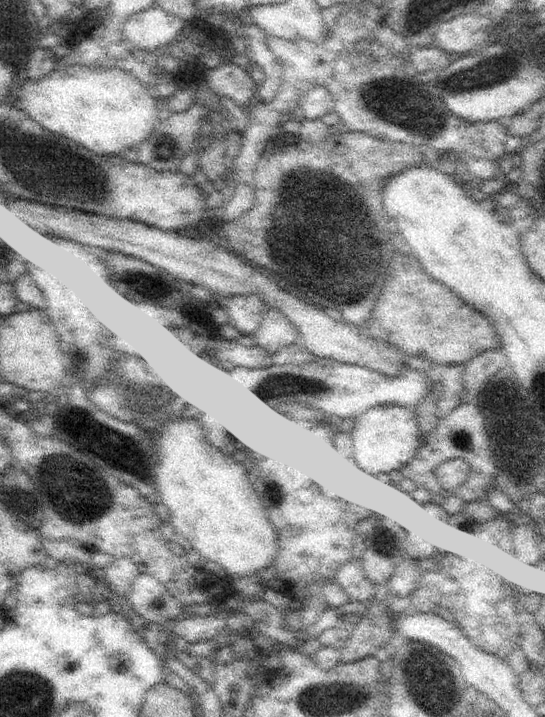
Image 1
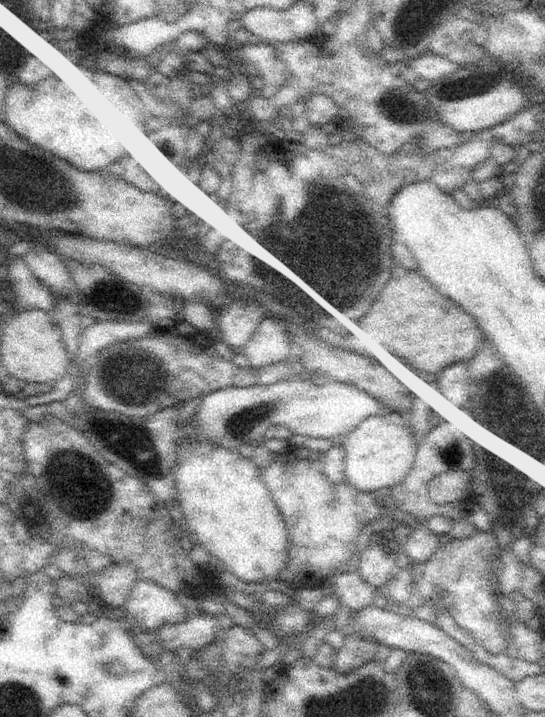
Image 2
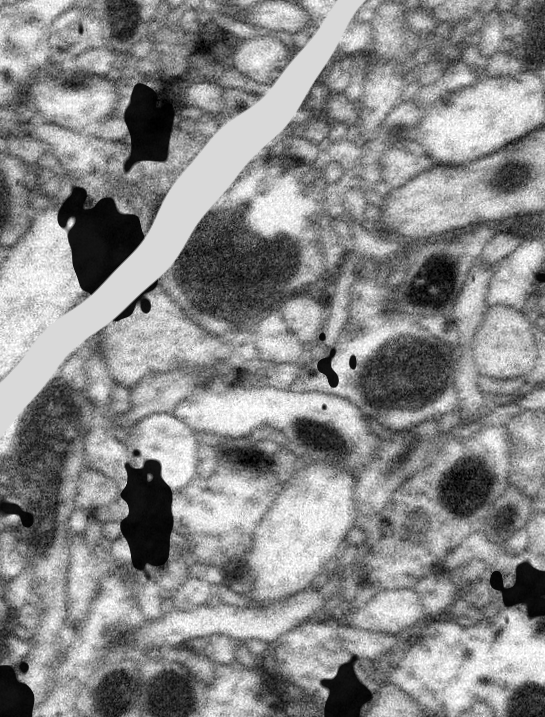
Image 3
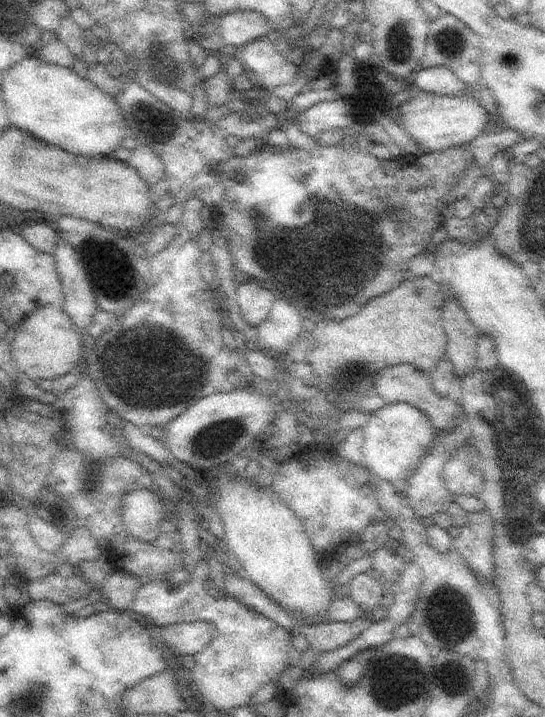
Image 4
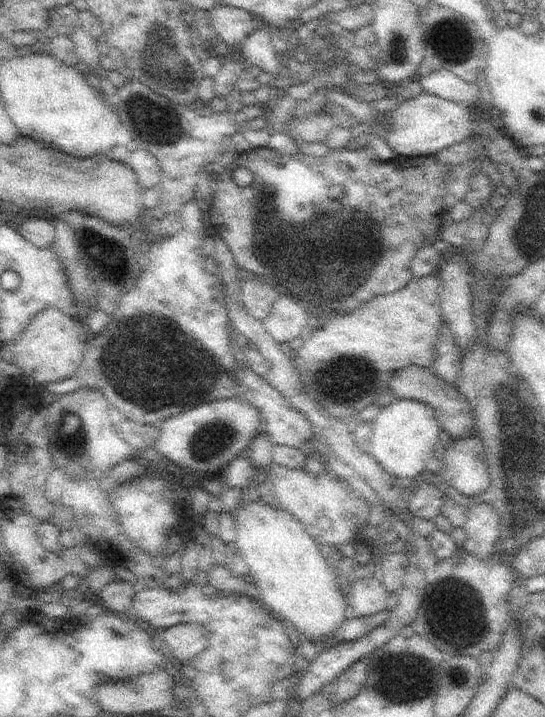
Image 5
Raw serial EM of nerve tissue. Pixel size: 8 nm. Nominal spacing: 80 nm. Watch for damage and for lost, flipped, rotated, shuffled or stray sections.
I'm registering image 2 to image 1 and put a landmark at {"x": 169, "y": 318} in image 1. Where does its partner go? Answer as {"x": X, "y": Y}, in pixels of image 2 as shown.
{"x": 154, "y": 339}

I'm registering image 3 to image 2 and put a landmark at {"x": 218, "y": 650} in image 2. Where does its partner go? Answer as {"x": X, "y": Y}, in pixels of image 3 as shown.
{"x": 330, "y": 651}

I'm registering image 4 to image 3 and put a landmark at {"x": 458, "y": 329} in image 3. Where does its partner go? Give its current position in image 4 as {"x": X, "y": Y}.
{"x": 89, "y": 326}

